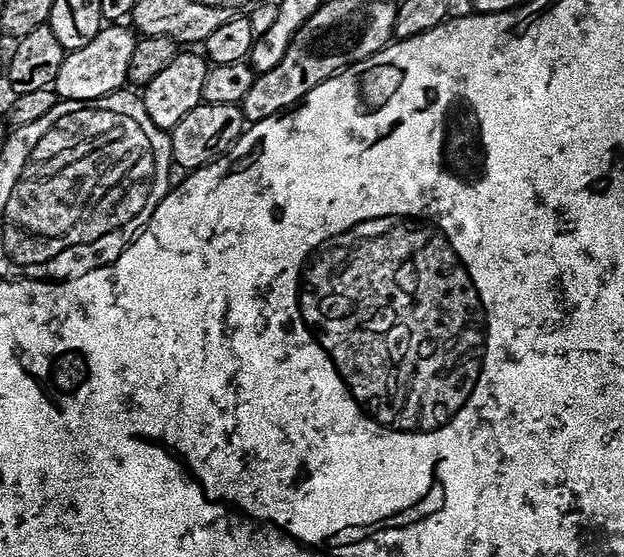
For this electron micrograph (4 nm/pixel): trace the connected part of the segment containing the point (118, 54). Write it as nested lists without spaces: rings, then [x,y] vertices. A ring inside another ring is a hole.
[[[114,22],[103,26],[88,42],[88,46],[80,46],[67,51],[62,57],[62,65],[53,82],[53,89],[64,100],[91,100],[107,96],[110,92],[119,91],[127,83],[128,62],[132,62],[132,50],[136,39],[129,27]]]

